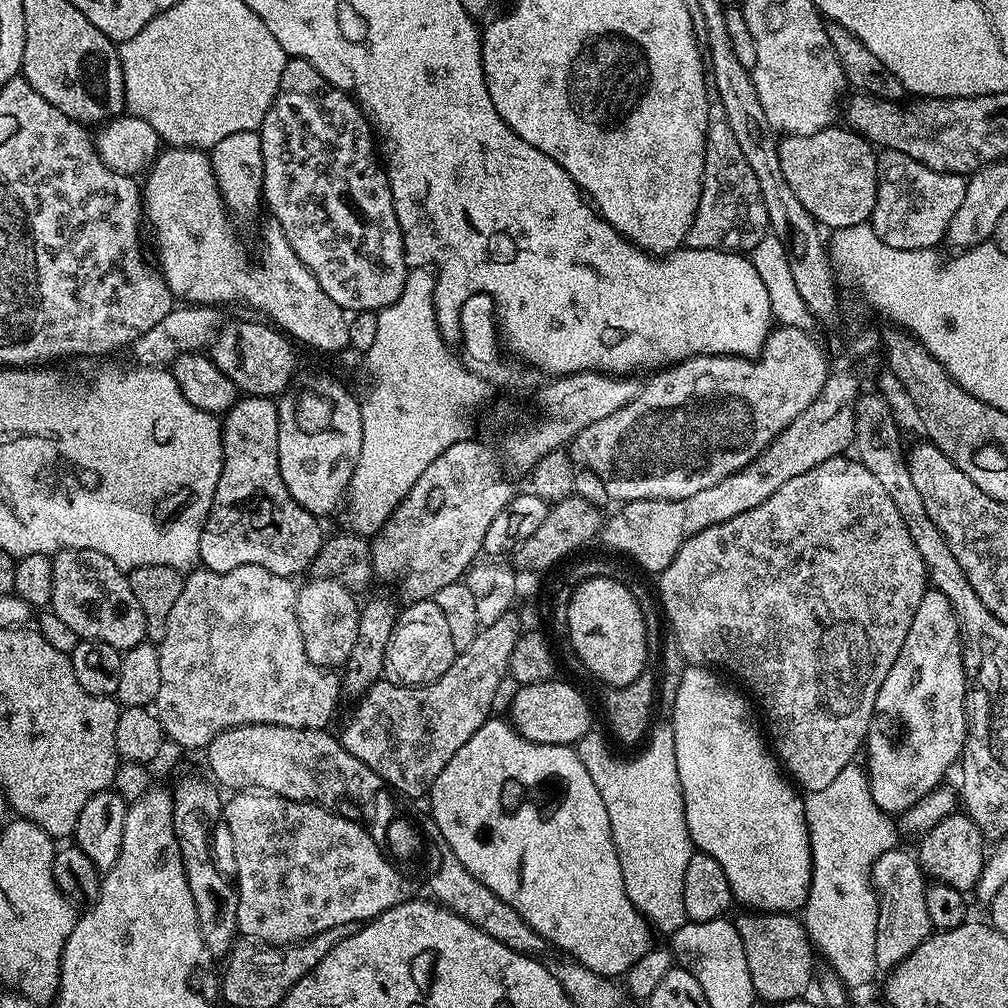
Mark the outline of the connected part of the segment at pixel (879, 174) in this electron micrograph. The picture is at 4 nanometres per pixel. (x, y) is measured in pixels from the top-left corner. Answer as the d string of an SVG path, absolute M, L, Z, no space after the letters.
M884 150L879 153L876 161L876 201L870 223L878 238L887 246L911 252L932 250L937 247L935 244L939 240L945 239L950 220L954 218L954 214L958 214L958 206L962 206L962 198L965 194L965 177L955 176L952 172L930 170L922 162L906 154Z

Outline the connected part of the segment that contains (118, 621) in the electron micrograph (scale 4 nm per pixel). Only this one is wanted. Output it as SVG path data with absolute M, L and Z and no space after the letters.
M62 548L52 556L54 590L51 611L66 622L80 640L97 640L110 646L127 650L145 643L146 622L142 618L142 606L130 590L125 569L119 568L106 554L85 548Z

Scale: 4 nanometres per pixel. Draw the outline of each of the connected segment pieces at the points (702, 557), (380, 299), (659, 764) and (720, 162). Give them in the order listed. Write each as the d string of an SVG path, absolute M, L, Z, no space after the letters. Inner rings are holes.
M848 454L830 458L814 466L814 470L806 470L806 474L790 478L786 486L774 490L774 494L770 494L766 502L754 506L754 510L746 510L746 514L738 514L738 518L730 518L730 522L722 522L694 534L694 538L690 538L680 547L674 562L670 562L670 566L666 566L666 570L659 573L658 580L658 600L662 605L667 627L668 624L672 627L671 635L680 647L685 661L692 666L705 664L717 669L725 668L726 671L733 672L756 695L755 707L758 709L763 731L770 741L771 751L782 765L783 771L805 793L817 792L830 786L831 780L857 759L856 751L859 748L861 751L870 731L868 723L874 720L878 690L882 682L886 682L886 674L890 674L890 666L894 666L894 658L898 658L902 642L906 642L910 622L914 622L914 614L930 584L922 554L918 554L918 546L914 546L914 538L910 538L910 530L898 506L894 506L890 494L882 490L882 482L878 482L878 478L874 478L874 474L870 474L870 470L866 470L866 466L861 464L859 459ZM830 638L834 642L834 666L808 666L816 662L814 656L816 652L820 652L820 644L826 646Z
M289 59L288 64L282 70L282 82L278 86L278 94L258 130L260 145L262 146L262 158L264 159L264 190L262 193L263 203L268 204L272 211L271 219L280 225L284 231L284 237L290 242L294 254L306 265L318 278L318 286L338 302L338 306L345 310L353 308L356 312L364 312L367 308L379 310L390 306L402 294L402 286L406 282L406 274L410 267L409 261L404 254L404 235L398 226L398 218L392 201L392 191L388 185L388 173L376 161L376 148L372 145L374 141L374 129L367 116L360 110L359 104L340 88L336 88L311 64L309 60Z
M653 727L647 741L648 749L641 756L636 756L633 760L615 760L611 750L604 745L603 734L596 731L588 731L574 747L582 766L586 766L586 774L594 778L594 786L598 786L598 794L602 794L602 806L606 806L606 814L610 818L612 841L622 866L626 894L632 905L642 913L657 933L675 934L688 920L686 902L682 902L682 882L686 878L686 865L690 862L694 845L690 838L690 830L686 826L684 795L678 782L674 734L671 727Z
M709 87L702 190L694 222L688 231L687 247L748 254L769 235L768 232L770 225L766 202L758 190L758 178L754 178L754 170L750 170L742 155L742 149L734 139L734 130L730 130L730 122L726 122L726 110L722 110L718 90Z

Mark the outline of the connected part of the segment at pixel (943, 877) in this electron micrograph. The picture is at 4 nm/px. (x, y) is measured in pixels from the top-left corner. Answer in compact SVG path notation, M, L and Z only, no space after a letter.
M957 810L952 815L942 818L938 826L919 837L918 844L918 859L925 877L940 881L963 894L971 893L975 889L986 859L986 841L980 827L963 811Z

